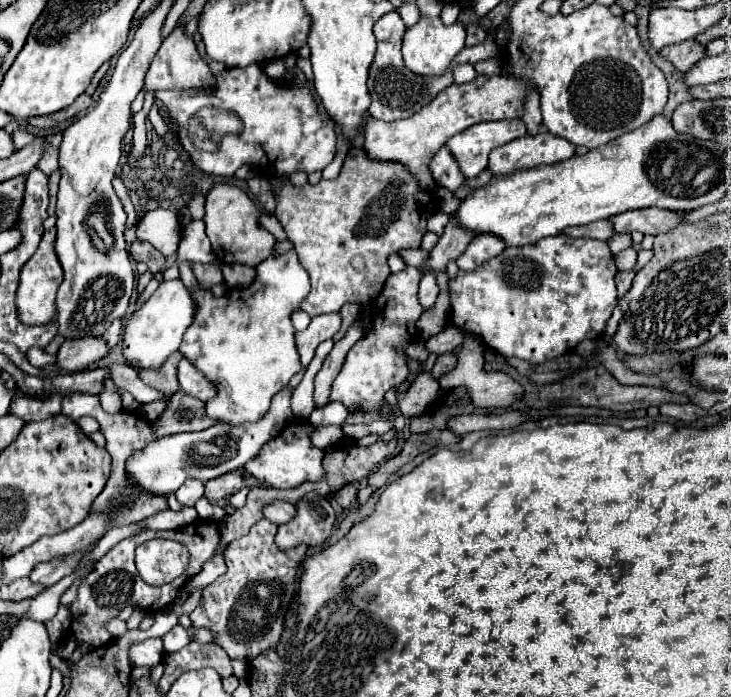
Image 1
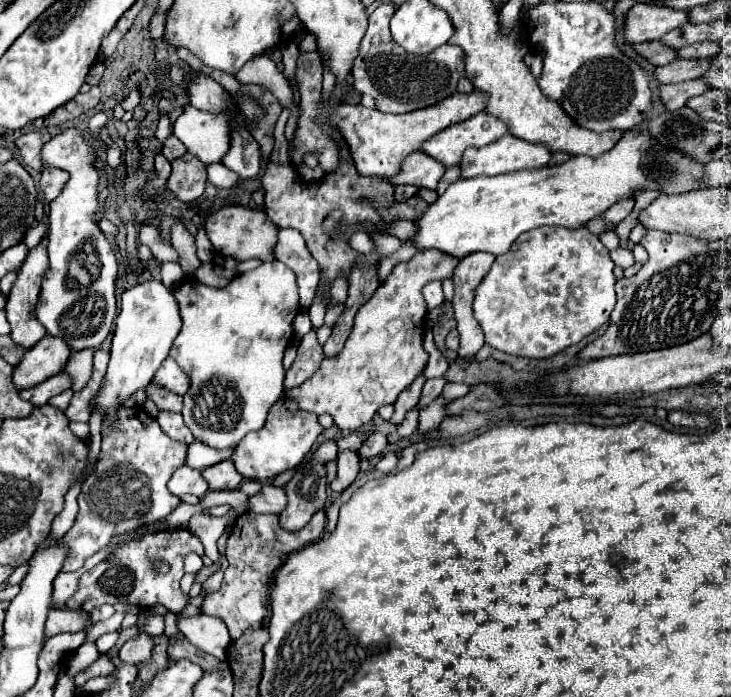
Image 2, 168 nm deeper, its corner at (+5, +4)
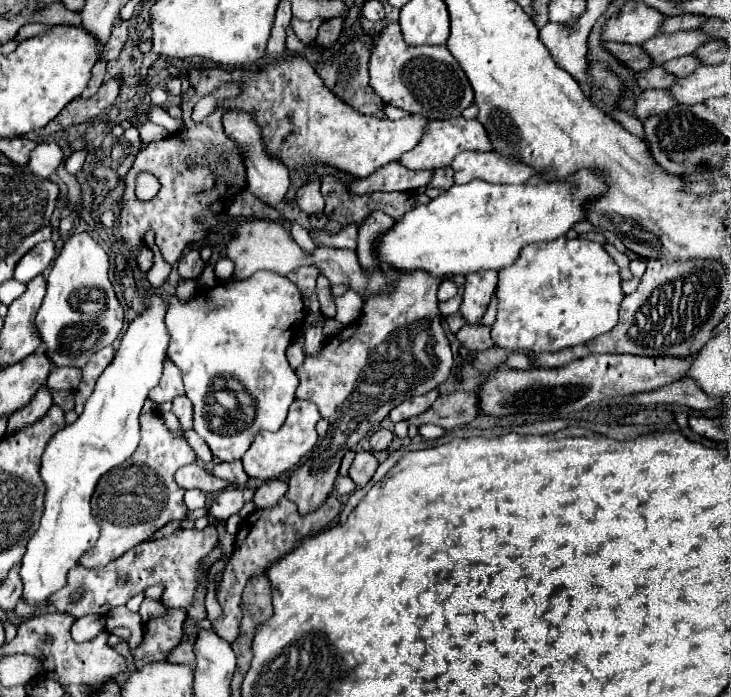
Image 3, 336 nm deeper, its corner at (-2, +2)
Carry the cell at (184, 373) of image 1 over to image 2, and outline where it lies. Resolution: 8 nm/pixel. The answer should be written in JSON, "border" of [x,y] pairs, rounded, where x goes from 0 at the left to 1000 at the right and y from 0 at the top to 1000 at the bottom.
{"border":[[[226,514],[226,519],[220,522],[220,528],[215,531],[215,537],[209,542],[209,551],[250,568],[253,560],[259,557],[259,542],[250,531],[245,531],[245,525],[242,525],[242,519],[237,519],[237,514]]]}

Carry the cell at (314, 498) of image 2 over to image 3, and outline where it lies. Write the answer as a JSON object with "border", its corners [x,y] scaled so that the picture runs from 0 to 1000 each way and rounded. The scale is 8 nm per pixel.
{"border":[[[528,385],[531,405],[536,407],[536,419],[531,425],[509,425],[509,430],[498,433],[495,453],[482,462],[479,468],[468,471],[465,479],[449,488],[438,511],[421,511],[416,522],[405,531],[410,542],[410,554],[405,560],[405,571],[424,574],[435,582],[440,600],[451,605],[451,617],[435,643],[427,648],[421,663],[402,674],[397,683],[397,700],[391,714],[408,726],[408,735],[419,740],[438,729],[438,723],[449,714],[451,703],[457,700],[457,689],[462,683],[465,660],[473,646],[479,646],[495,626],[514,617],[517,608],[531,597],[531,591],[553,577],[561,568],[583,565],[591,557],[602,554],[616,531],[618,531],[618,505],[607,471],[602,465],[602,445],[599,445],[599,410],[610,399],[585,396],[585,390],[542,390],[539,385]]]}

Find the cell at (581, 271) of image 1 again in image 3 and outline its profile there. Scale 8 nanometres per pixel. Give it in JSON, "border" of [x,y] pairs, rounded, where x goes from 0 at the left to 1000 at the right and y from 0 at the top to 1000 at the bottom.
{"border":[[[766,339],[752,347],[717,353],[711,367],[695,385],[681,390],[681,451],[673,465],[676,496],[692,499],[698,505],[736,511],[741,505],[766,505],[782,496],[793,496],[821,479],[834,476],[845,465],[848,430],[854,428],[845,387],[845,379],[826,359],[826,353],[802,341]]]}

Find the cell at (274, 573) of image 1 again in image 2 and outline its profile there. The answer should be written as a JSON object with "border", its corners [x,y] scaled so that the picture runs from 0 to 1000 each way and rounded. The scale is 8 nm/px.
{"border":[[[436,732],[425,743],[425,749],[406,763],[395,763],[384,758],[382,737],[349,737],[349,735],[330,737],[319,752],[313,778],[311,778],[308,795],[313,803],[313,815],[308,818],[305,838],[297,849],[280,855],[280,864],[275,869],[278,878],[302,887],[311,895],[316,915],[327,915],[341,898],[357,898],[368,878],[365,875],[368,835],[373,829],[373,821],[384,812],[393,792],[404,792],[406,786],[415,786],[423,778],[434,775],[442,763],[442,755],[445,755],[442,732]]]}

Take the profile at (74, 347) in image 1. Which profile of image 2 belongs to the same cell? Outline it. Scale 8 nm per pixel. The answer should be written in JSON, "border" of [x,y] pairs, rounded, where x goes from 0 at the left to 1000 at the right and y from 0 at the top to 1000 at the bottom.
{"border":[[[56,485],[37,508],[29,514],[23,528],[18,528],[18,551],[23,560],[34,560],[62,548],[64,542],[83,534],[94,516],[94,499],[81,485]]]}

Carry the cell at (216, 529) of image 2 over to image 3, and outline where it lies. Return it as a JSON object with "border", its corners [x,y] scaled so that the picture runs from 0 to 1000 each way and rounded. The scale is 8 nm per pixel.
{"border":[[[367,689],[367,692],[361,692],[361,694],[350,703],[345,720],[347,720],[350,732],[372,729],[372,726],[378,726],[378,723],[389,714],[391,703],[394,703],[394,694],[391,694],[391,692],[386,692],[386,689]]]}

